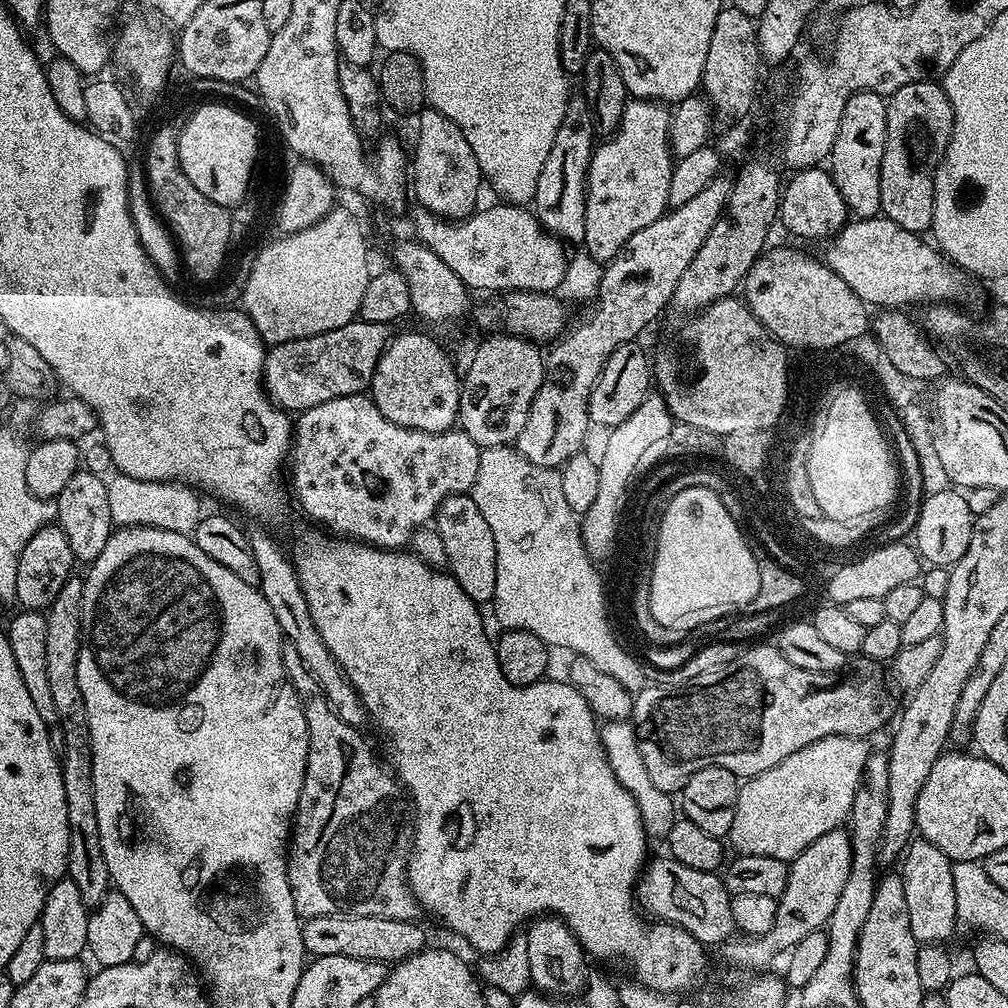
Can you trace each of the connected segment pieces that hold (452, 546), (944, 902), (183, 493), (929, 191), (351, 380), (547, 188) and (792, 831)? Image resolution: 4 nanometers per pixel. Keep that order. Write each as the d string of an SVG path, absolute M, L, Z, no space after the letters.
M471 494L462 496L447 496L438 506L434 517L434 527L442 538L446 548L447 567L451 575L455 576L458 586L466 590L466 594L478 606L491 605L494 598L494 574L496 573L496 551L494 550L494 534L490 531L490 525L486 523L486 518L482 518L482 513L478 511L478 506L474 506L474 498Z
M916 838L902 853L904 865L898 868L902 890L906 890L906 911L910 914L910 930L917 945L944 944L958 928L954 898L953 861L929 840Z
M119 474L107 481L110 504L110 518L116 526L150 526L175 532L195 533L202 519L201 497L191 487L179 482L155 480L146 482Z
M932 80L910 82L902 90L887 97L886 150L882 154L880 171L880 211L889 216L902 230L924 234L931 229L934 214L933 173L928 172L932 160L932 148L948 147L952 136L954 114L950 98L946 98L943 87Z
M355 318L322 334L271 345L264 358L264 391L277 408L289 414L322 406L330 398L364 392L389 343L389 325Z
M573 95L566 106L562 126L558 126L558 134L554 134L554 146L550 146L550 154L542 166L542 174L538 174L536 193L531 201L536 219L540 221L545 232L557 241L580 242L584 239L586 230L584 199L588 189L590 158L597 136L598 133L593 127L593 110L588 101L583 95Z
M831 736L802 746L778 766L745 779L740 785L730 841L739 855L762 854L785 862L795 860L810 842L841 827L852 809L854 794L870 751L867 739Z

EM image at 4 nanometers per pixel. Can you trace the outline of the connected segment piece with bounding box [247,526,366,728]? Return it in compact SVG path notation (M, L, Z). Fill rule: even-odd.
M252 526L247 529L250 550L254 550L254 562L258 562L258 585L261 594L270 602L270 610L274 610L274 618L278 618L280 635L284 637L287 644L294 646L298 650L298 658L306 665L306 670L314 674L314 682L322 690L322 694L328 700L330 710L338 714L344 722L352 727L359 727L360 723L365 723L366 713L350 678L338 666L338 662L330 650L326 650L326 642L322 642L322 636L314 626L314 618L310 618L310 606L306 606L306 594L298 582L296 568L293 567L289 555L280 549L275 538L267 532L267 527Z

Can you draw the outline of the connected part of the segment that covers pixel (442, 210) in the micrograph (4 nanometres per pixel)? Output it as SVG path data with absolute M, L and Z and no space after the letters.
M431 106L419 113L420 133L416 136L416 157L410 160L410 184L414 189L414 200L425 212L443 216L446 220L463 220L477 211L476 199L480 196L482 177L478 158L470 150L470 142L446 114L435 112Z

